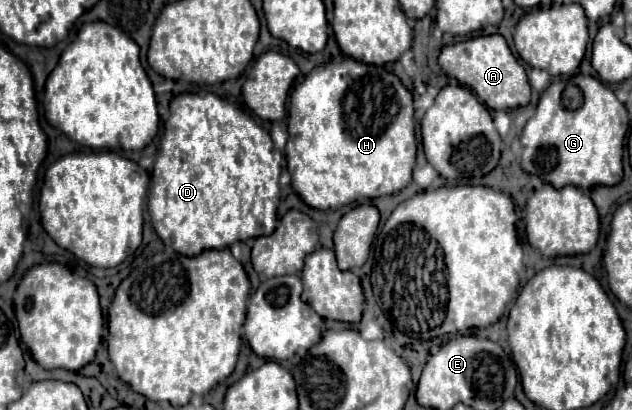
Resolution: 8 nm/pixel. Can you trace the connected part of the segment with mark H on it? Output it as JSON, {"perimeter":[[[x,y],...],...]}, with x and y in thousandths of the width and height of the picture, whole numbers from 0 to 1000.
{"perimeter":[[[546,137],[540,151],[502,161],[473,210],[467,210],[457,244],[457,346],[449,378],[460,454],[489,507],[533,512],[565,488],[628,473],[650,444],[657,371],[653,234],[634,195],[606,161],[571,156]]]}

